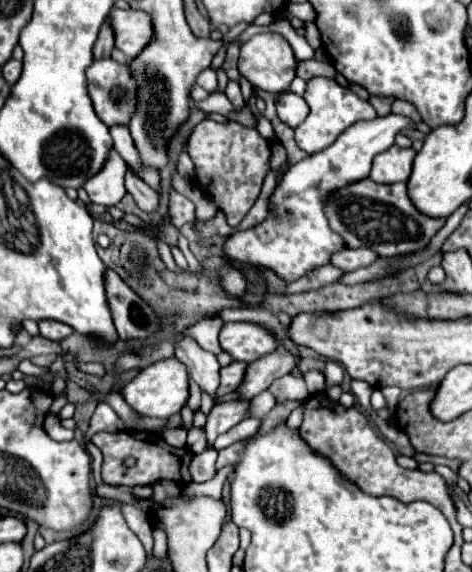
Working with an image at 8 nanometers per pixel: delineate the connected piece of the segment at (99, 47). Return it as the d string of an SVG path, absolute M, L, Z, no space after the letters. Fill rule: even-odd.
M105 22L99 30L99 38L93 46L93 58L101 60L101 58L111 58L111 50L113 50L113 30L109 28L109 24Z

